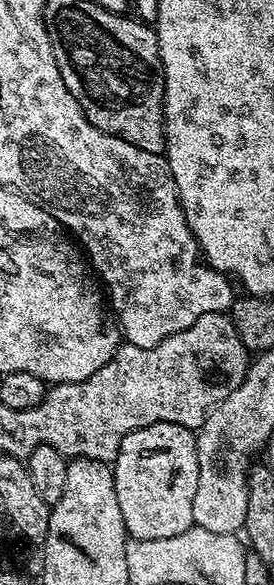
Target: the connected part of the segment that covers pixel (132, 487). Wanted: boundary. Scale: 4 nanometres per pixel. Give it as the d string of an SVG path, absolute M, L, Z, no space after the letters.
M151 423L147 427L139 427L121 440L117 458L111 463L111 468L115 499L119 499L119 511L123 511L125 531L132 540L171 539L194 528L195 491L199 487L199 455L194 430L179 423Z

